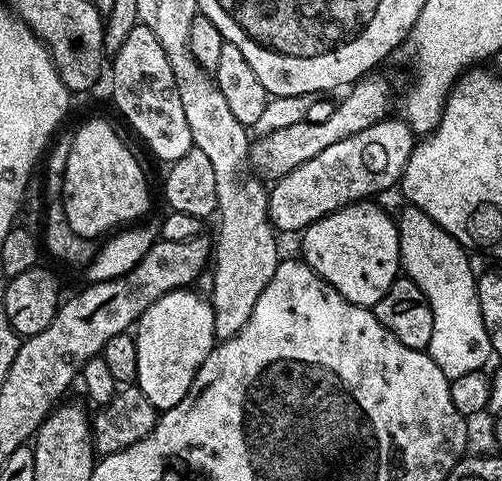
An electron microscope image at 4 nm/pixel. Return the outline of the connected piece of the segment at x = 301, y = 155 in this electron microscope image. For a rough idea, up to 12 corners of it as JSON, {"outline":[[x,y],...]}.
{"outline":[[368,74],[325,122],[299,118],[249,148],[274,182],[388,119],[391,84]]}

